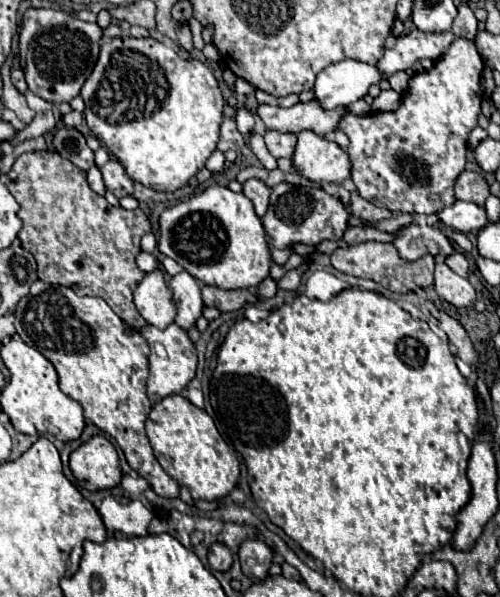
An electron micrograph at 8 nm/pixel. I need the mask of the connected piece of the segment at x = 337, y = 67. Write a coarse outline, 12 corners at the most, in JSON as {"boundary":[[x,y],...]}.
{"boundary":[[345,59],[315,81],[323,109],[363,99],[383,73]]}

